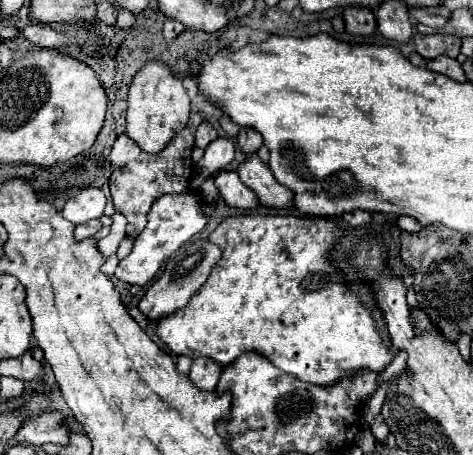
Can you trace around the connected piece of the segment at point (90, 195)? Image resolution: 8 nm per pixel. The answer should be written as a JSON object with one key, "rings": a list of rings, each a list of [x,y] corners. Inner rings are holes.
{"rings":[[[80,188],[68,202],[64,204],[62,216],[74,224],[84,224],[92,218],[100,218],[104,214],[106,196],[100,188]]]}

